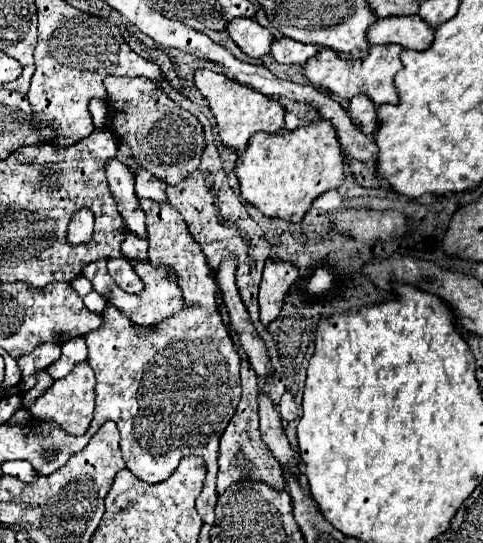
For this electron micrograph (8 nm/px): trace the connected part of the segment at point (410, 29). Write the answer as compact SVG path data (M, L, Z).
M416 16L380 18L368 30L372 44L402 44L410 50L426 50L434 42L434 28Z

